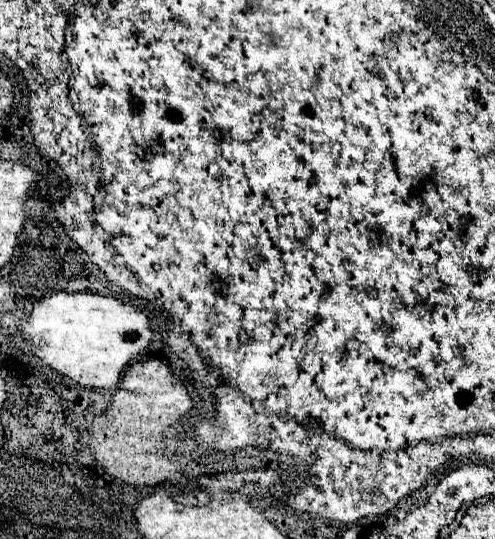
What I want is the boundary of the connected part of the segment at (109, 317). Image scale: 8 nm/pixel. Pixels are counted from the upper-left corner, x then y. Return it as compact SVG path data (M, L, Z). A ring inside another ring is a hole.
M58 292L52 296L46 296L44 300L36 302L28 320L22 324L24 338L28 340L32 354L38 358L38 362L52 366L60 374L76 380L80 386L88 388L112 388L116 386L118 376L124 372L124 368L132 362L138 360L146 348L152 342L154 330L148 322L148 316L138 310L132 304L126 304L122 300L116 300L112 296L100 296L92 292Z

